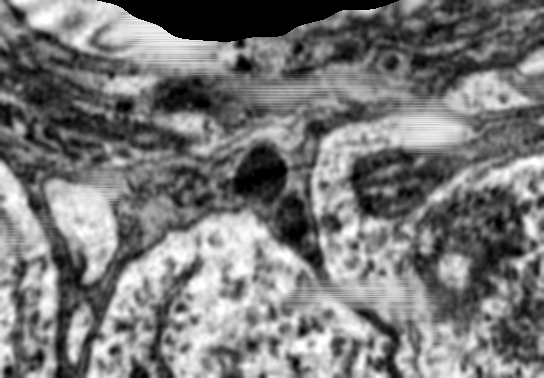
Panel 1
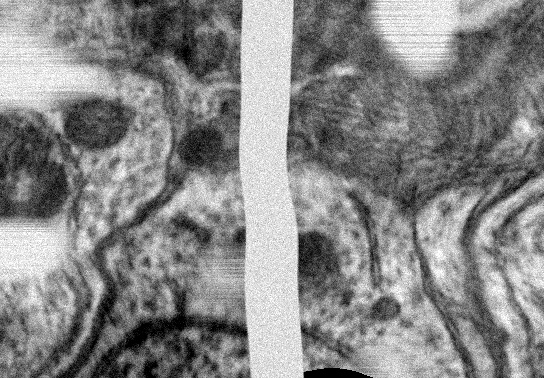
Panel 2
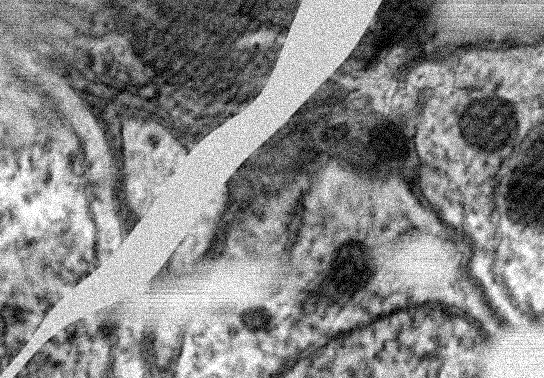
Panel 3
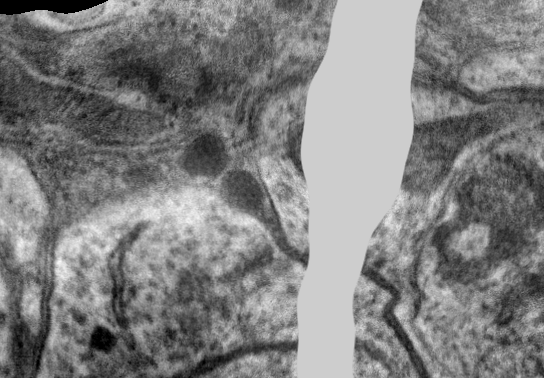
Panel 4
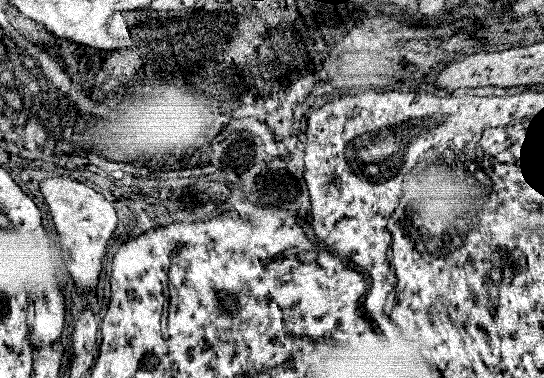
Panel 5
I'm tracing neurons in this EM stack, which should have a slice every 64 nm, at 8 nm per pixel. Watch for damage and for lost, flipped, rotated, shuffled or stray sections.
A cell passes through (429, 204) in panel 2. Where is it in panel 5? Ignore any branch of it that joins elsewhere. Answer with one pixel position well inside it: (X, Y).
(84, 217)

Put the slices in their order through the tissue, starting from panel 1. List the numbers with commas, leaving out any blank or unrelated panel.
1, 4, 5, 2, 3

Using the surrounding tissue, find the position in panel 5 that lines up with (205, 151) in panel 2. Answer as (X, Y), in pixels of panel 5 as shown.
(271, 194)

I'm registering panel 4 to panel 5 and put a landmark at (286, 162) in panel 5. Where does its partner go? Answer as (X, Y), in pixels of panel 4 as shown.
(245, 166)

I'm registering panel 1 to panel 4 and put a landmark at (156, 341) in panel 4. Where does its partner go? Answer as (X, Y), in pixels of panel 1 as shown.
(192, 374)

